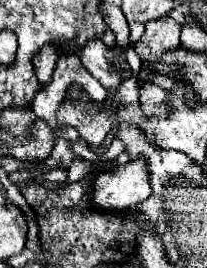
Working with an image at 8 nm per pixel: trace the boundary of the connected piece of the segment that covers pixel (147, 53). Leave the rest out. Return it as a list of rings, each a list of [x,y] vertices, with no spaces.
[[[162,18],[162,22],[146,22],[146,32],[140,42],[134,44],[134,52],[140,56],[142,66],[154,70],[154,64],[162,60],[166,52],[172,52],[180,46],[180,26]]]

